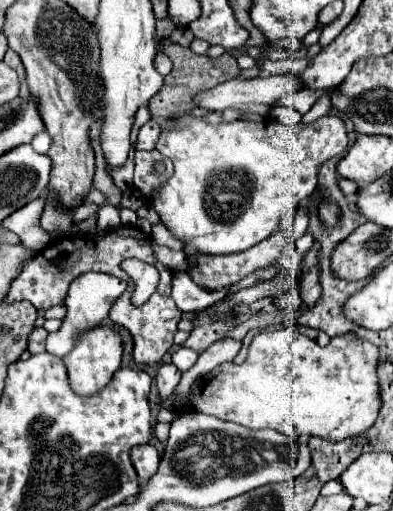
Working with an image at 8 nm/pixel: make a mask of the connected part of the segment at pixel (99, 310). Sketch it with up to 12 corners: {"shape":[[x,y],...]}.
{"shape":[[102,272],[72,280],[62,328],[46,350],[66,356],[82,330],[102,324],[126,282]]}

